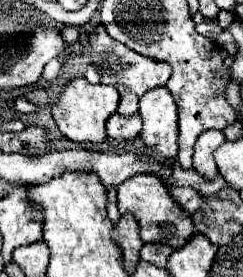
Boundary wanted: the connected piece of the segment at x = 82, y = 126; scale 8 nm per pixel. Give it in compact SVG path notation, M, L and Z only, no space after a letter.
M75 78L69 82L67 90L59 96L57 104L53 106L53 118L59 126L61 134L75 142L93 142L101 144L107 138L105 122L111 114L117 112L119 106L119 92L113 86L93 86L85 78Z

